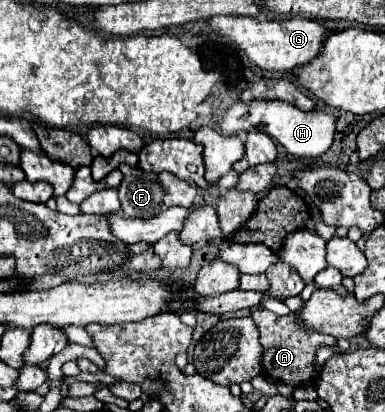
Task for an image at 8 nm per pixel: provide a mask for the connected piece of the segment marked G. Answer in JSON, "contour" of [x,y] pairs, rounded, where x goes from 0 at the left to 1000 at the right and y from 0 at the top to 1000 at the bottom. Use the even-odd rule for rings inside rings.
{"contour":[[[558,39],[558,44],[543,44],[538,58],[569,87],[595,92],[621,117],[631,117],[657,155],[668,155],[678,170],[699,170],[699,175],[761,170],[766,160],[782,160],[797,146],[813,146],[834,117],[839,87],[855,83],[855,73],[844,63],[834,63],[829,53],[782,44],[782,39],[745,44],[745,49],[694,49],[694,44],[673,44],[673,39],[662,39],[662,44]]]}

